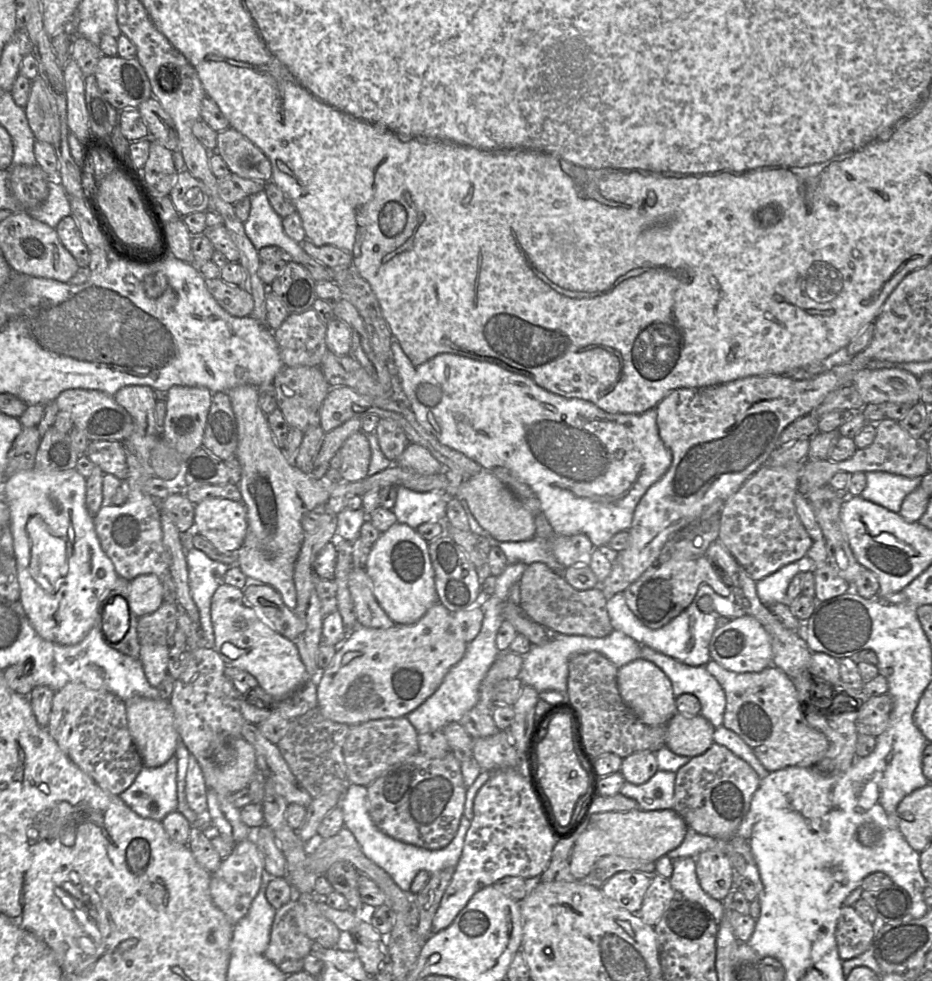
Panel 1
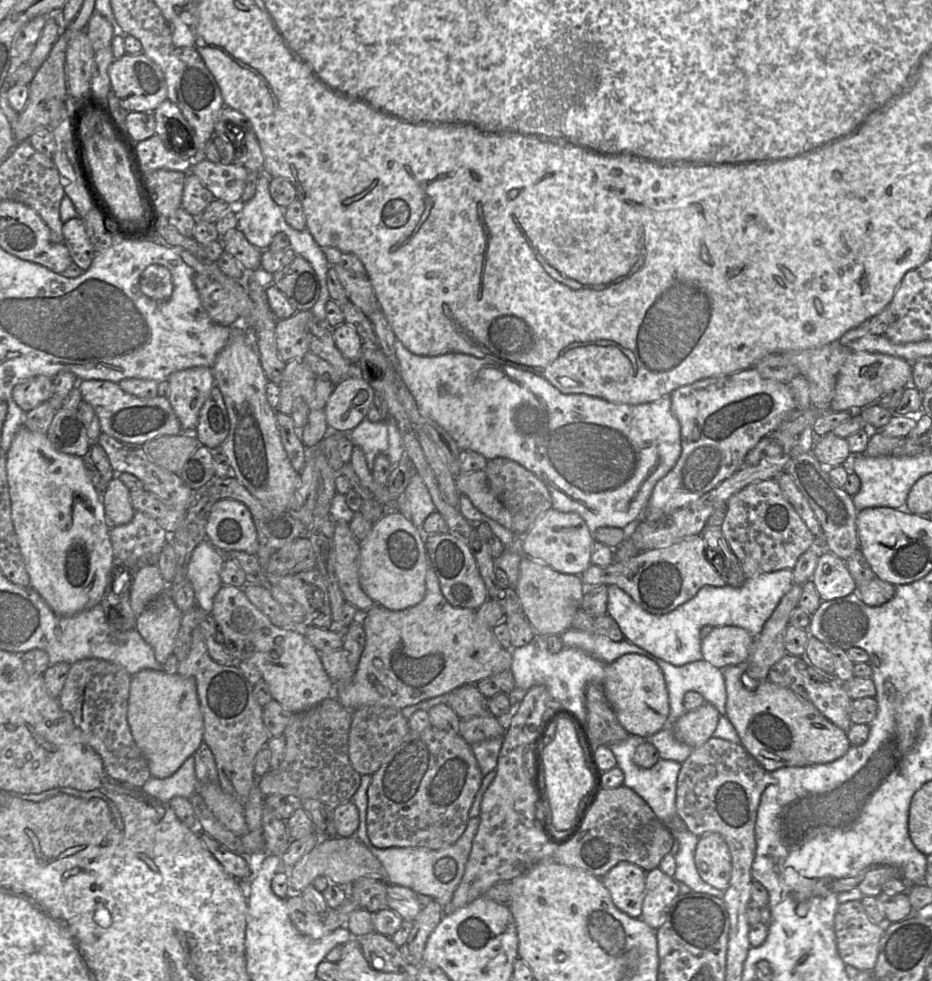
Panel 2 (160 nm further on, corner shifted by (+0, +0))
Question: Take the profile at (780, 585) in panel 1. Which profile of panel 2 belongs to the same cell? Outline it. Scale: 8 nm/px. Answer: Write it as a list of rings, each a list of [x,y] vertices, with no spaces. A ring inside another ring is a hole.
[[[782,569],[748,578],[738,588],[729,585],[703,586],[692,599],[673,611],[655,615],[644,610],[621,588],[611,584],[608,585],[607,613],[617,622],[625,640],[670,664],[682,666],[703,659],[700,631],[704,626],[737,626],[757,638],[793,585],[793,570]]]

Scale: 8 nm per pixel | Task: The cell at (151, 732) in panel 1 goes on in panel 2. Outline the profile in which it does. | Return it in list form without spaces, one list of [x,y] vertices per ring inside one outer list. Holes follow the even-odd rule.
[[[152,669],[137,672],[130,683],[127,721],[151,776],[163,779],[173,775],[203,742],[204,722],[195,680]]]

